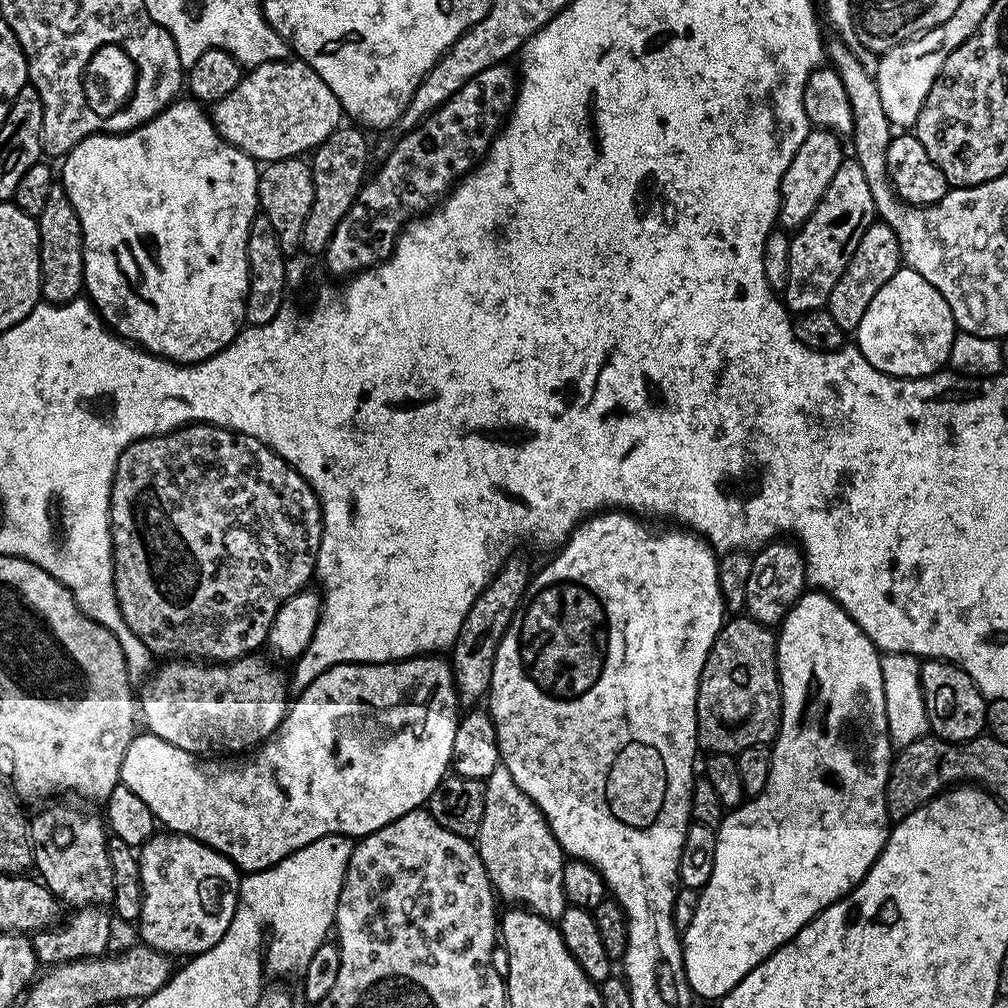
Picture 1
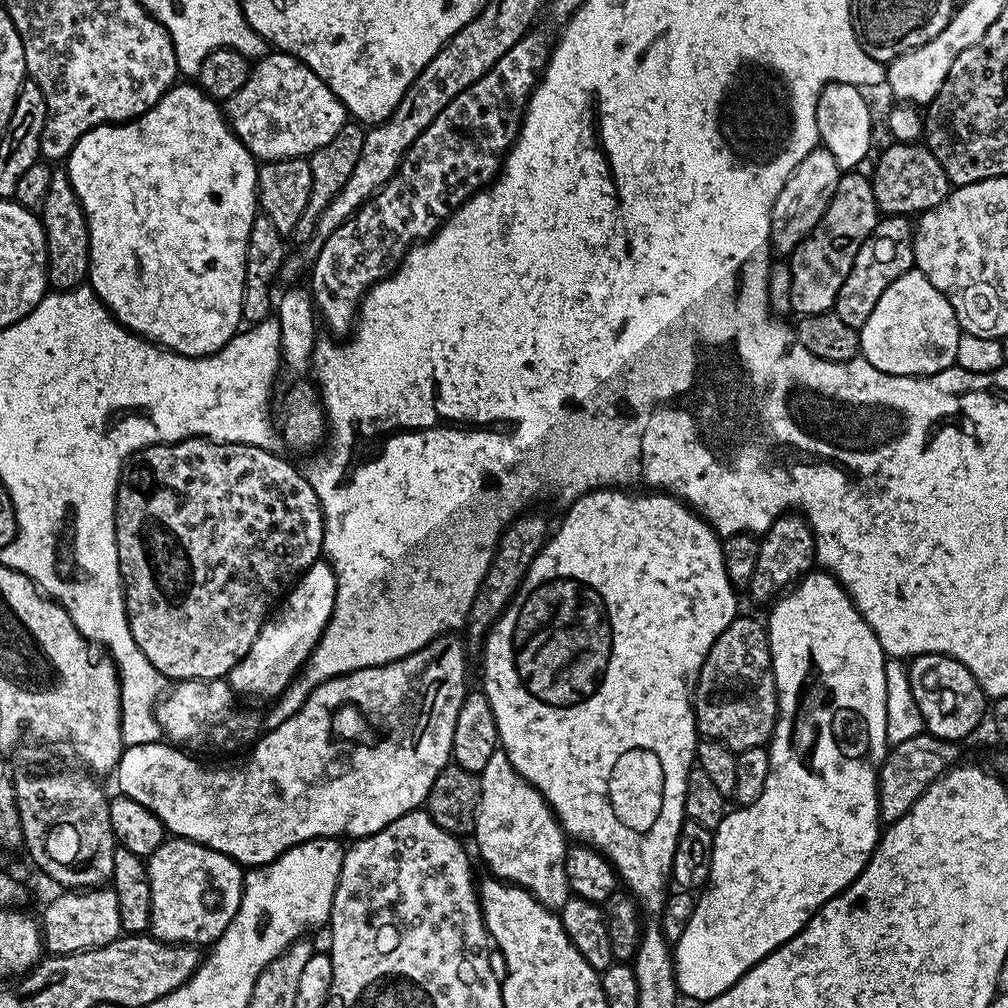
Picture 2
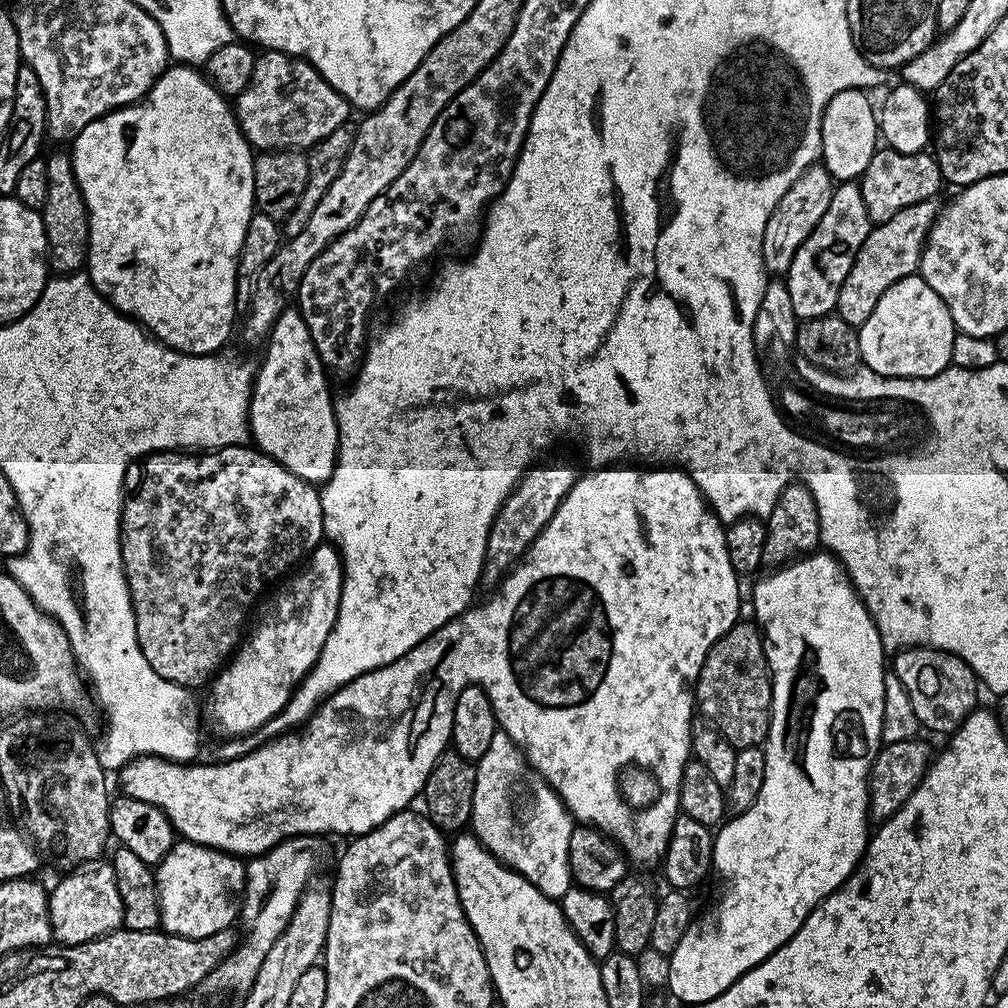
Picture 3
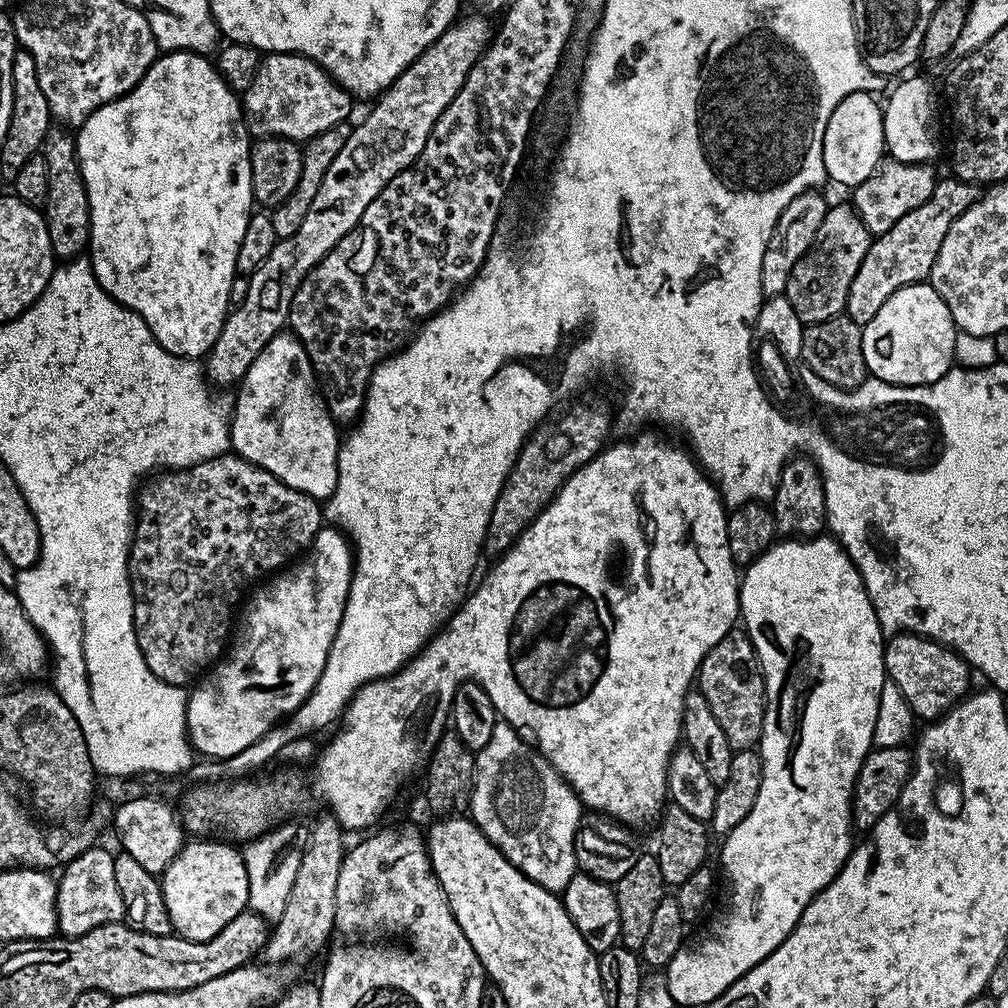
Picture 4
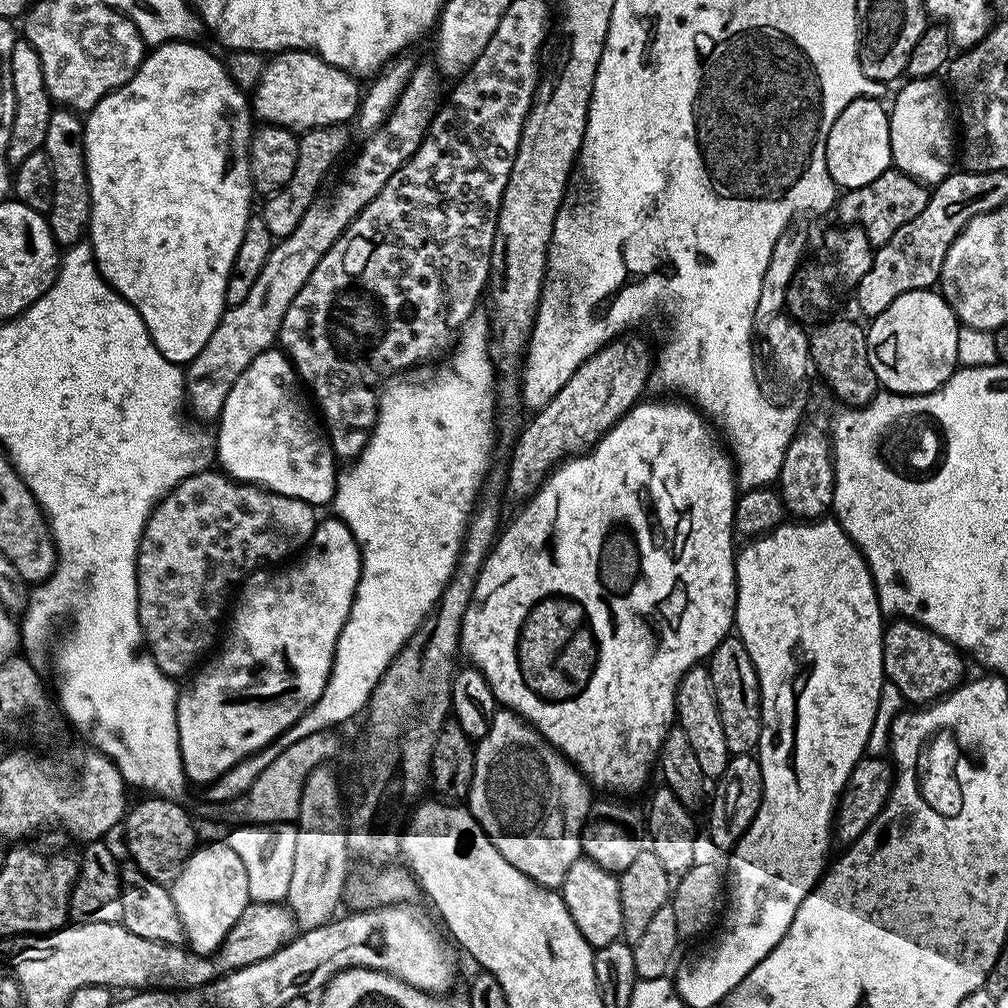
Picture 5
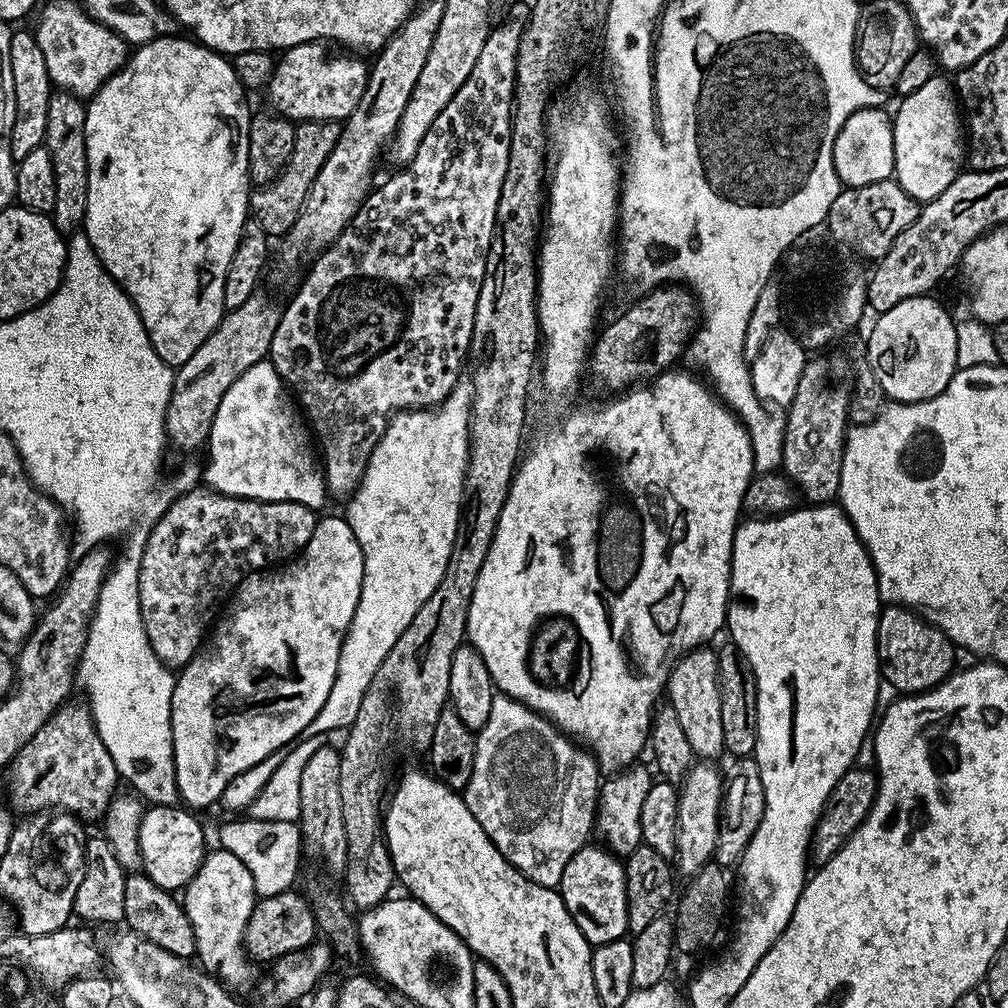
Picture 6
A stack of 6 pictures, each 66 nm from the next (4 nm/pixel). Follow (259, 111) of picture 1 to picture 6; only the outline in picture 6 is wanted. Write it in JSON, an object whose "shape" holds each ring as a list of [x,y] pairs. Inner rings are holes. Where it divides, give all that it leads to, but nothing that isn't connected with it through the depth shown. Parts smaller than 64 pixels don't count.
{"shape":[[[320,42],[299,44],[287,49],[277,59],[276,69],[268,83],[266,95],[272,99],[273,105],[271,104],[271,107],[279,115],[285,116],[287,120],[293,122],[303,122],[305,120],[339,120],[343,122],[348,119],[348,115],[358,106],[358,102],[362,102],[362,94],[368,85],[369,65],[367,63],[363,64],[359,60],[359,58],[361,59],[359,55],[344,54],[348,56],[331,56],[324,48],[327,47]]]}

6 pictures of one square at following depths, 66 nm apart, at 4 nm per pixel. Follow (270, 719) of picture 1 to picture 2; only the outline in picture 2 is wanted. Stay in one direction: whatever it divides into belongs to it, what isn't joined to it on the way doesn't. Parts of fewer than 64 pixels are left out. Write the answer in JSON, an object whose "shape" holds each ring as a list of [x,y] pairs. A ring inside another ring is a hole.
{"shape":[[[227,679],[182,680],[173,683],[156,705],[156,718],[161,733],[169,741],[189,749],[213,748],[220,752],[223,748],[251,745],[261,735],[261,717],[259,720],[254,713],[247,712],[244,708],[232,708],[232,698],[234,699],[234,691]]]}

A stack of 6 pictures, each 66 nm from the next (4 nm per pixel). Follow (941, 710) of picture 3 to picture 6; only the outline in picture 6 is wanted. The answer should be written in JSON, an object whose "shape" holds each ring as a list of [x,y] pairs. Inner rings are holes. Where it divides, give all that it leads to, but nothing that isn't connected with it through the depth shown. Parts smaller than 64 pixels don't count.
{"shape":[[[898,604],[887,605],[881,611],[876,643],[880,650],[883,679],[894,685],[900,694],[928,692],[937,688],[957,667],[958,649],[951,638],[919,612],[901,608]]]}

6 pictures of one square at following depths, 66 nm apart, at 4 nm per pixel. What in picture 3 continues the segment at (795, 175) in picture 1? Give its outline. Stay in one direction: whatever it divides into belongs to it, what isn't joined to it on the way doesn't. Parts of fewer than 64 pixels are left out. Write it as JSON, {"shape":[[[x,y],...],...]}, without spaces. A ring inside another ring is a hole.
{"shape":[[[824,166],[808,168],[782,194],[782,202],[774,206],[774,214],[770,214],[770,222],[766,222],[766,234],[762,234],[762,262],[764,271],[768,274],[787,274],[790,270],[790,262],[794,262],[794,254],[798,254],[798,246],[810,238],[814,226],[822,214],[830,207],[830,198],[834,187],[834,179]]]}

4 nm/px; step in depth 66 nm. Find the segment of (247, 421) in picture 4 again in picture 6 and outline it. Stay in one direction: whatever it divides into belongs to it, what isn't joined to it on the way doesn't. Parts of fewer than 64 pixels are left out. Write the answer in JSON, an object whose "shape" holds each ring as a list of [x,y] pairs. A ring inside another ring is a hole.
{"shape":[[[265,358],[250,366],[250,370],[226,390],[218,414],[214,414],[207,452],[208,465],[205,463],[202,468],[203,483],[223,496],[298,502],[313,510],[320,510],[324,500],[329,499],[313,433],[290,399],[289,389],[271,359]]]}

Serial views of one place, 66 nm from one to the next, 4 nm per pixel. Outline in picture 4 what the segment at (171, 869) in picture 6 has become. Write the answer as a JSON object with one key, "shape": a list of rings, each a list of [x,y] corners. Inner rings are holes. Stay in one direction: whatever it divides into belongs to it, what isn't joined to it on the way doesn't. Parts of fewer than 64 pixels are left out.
{"shape":[[[136,796],[125,804],[114,808],[114,828],[116,836],[120,839],[120,848],[142,870],[153,874],[162,874],[170,866],[170,862],[178,855],[186,843],[186,829],[181,817],[164,800],[155,800],[152,796]]]}

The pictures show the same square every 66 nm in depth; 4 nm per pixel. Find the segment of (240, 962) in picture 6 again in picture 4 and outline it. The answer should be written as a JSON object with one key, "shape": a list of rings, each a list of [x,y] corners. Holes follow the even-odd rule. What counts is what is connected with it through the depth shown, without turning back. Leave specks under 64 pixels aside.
{"shape":[[[192,838],[159,877],[160,889],[170,914],[175,935],[206,942],[248,908],[248,875],[244,854],[231,843],[219,844],[216,838]]]}

